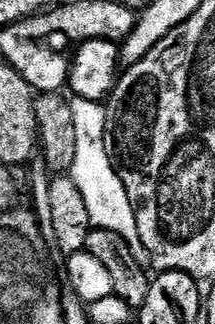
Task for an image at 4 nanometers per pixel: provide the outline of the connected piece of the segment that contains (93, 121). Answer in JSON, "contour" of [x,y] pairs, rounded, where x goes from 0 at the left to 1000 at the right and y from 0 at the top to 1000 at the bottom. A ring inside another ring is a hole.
{"contour":[[[372,315],[349,324],[349,370],[405,410],[372,407],[353,417],[349,488],[326,546],[363,568],[400,617],[433,701],[549,716],[577,744],[605,747],[647,725],[628,627],[609,590],[581,574],[572,540],[540,522],[507,448],[498,457],[484,438],[493,352],[474,330],[484,327],[456,315]]]}

